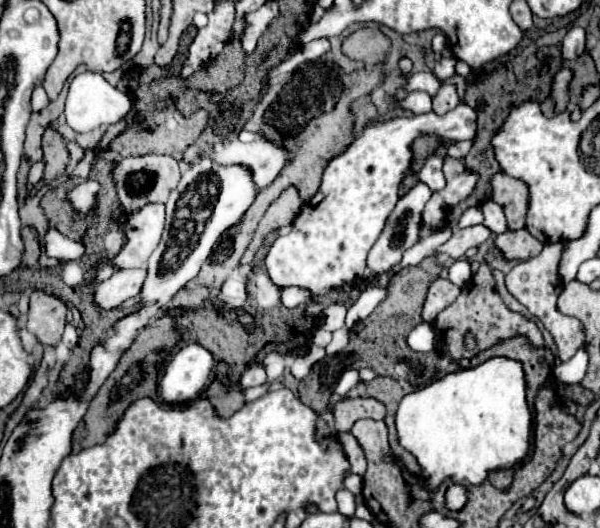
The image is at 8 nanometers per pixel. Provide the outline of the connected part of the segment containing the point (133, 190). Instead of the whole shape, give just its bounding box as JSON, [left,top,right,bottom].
[115,156,181,212]

